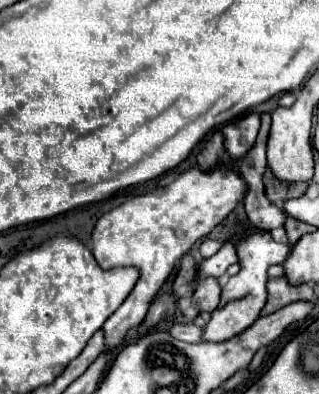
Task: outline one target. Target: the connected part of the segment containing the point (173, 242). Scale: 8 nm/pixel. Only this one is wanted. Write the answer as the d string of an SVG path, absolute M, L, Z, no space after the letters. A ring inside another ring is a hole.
M188 169L180 173L178 179L168 187L132 197L98 219L92 231L92 255L98 265L102 269L136 267L140 271L140 277L128 299L104 323L106 349L120 345L124 333L144 319L152 297L164 285L176 261L188 253L198 239L206 237L244 195L246 183L232 169Z

